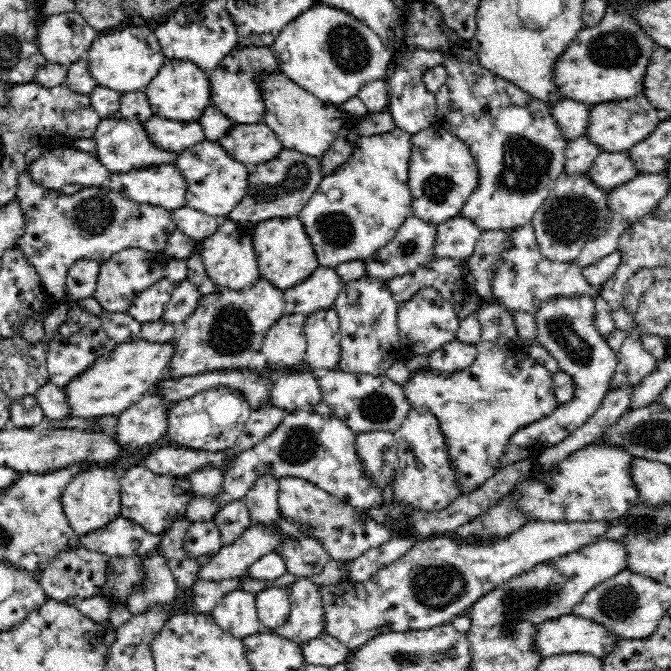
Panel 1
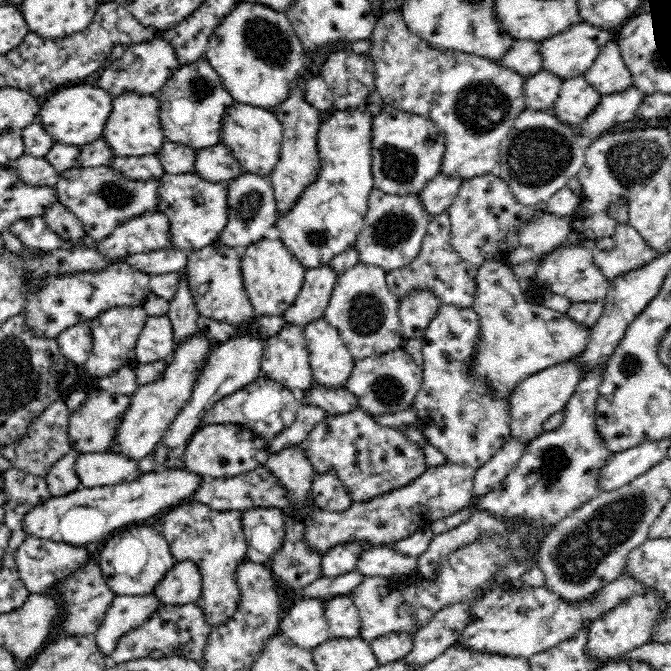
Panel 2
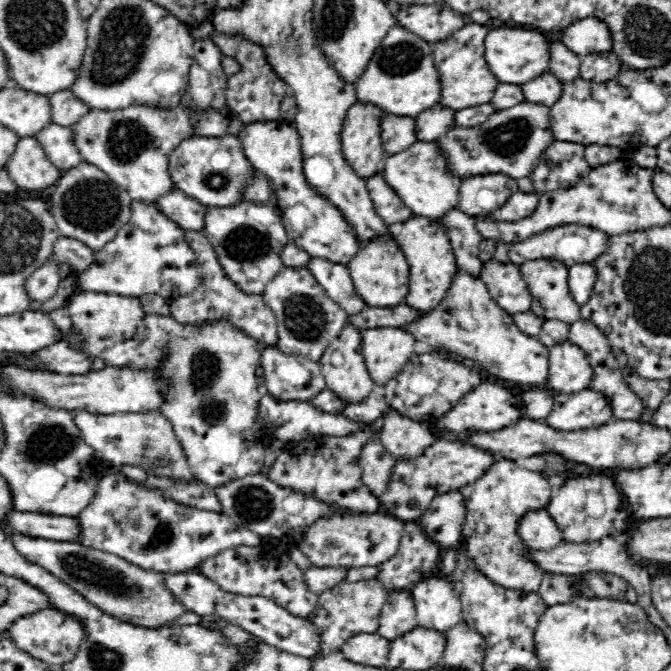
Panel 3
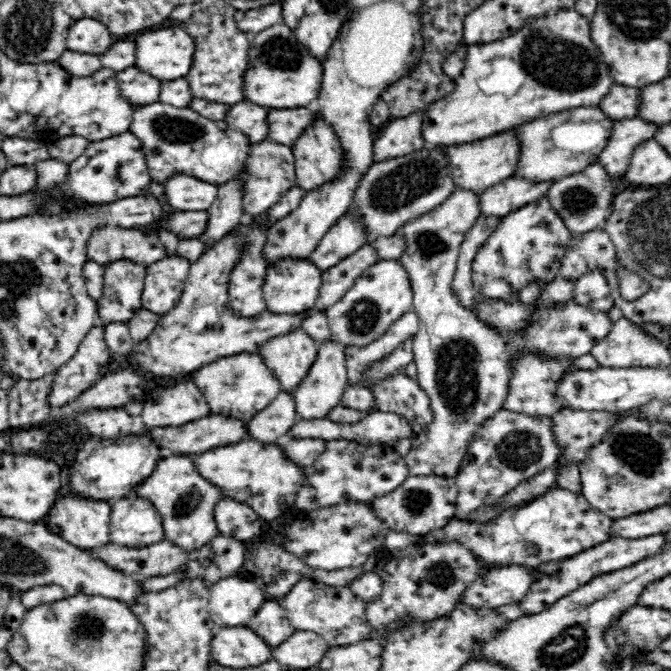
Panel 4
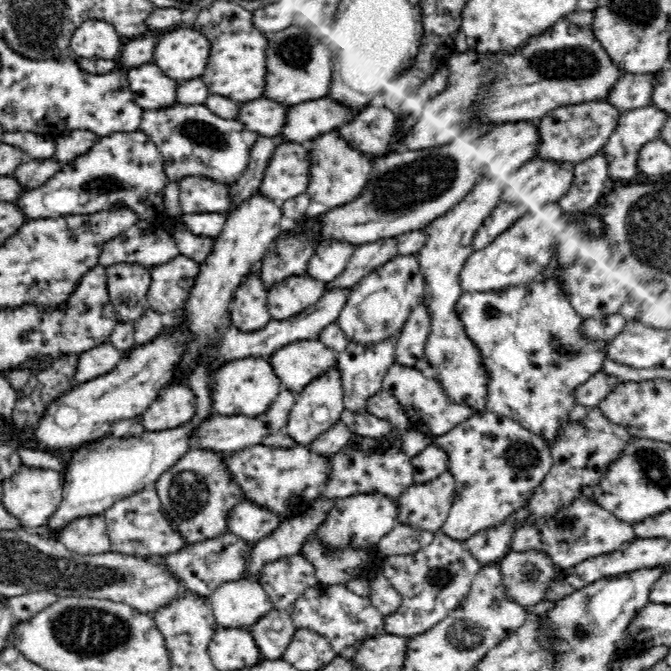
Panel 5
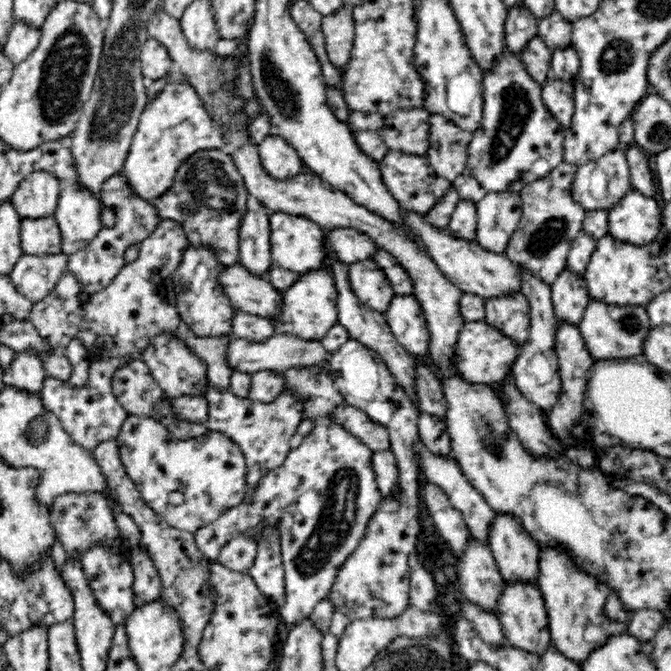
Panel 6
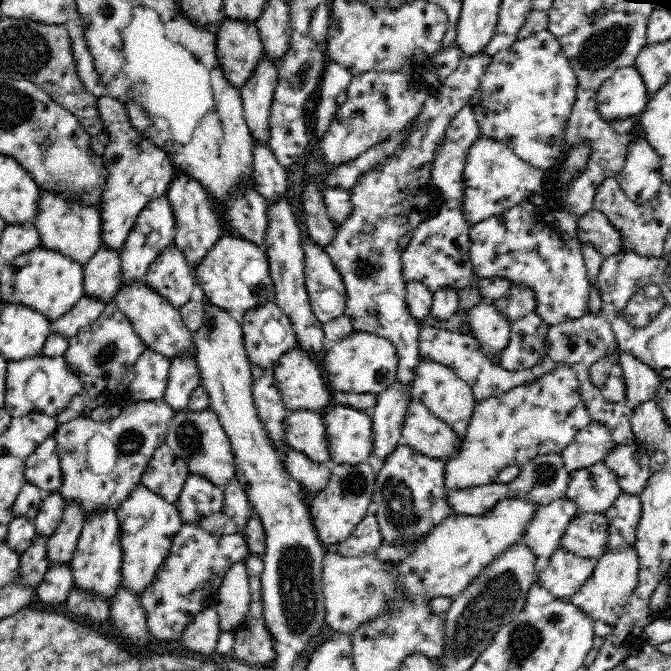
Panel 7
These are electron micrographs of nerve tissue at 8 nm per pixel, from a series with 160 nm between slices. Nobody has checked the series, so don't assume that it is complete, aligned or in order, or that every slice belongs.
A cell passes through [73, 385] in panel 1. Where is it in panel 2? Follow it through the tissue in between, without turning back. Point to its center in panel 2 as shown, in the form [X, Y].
[153, 407]

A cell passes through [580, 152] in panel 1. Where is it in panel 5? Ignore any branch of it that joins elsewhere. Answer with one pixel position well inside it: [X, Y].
[636, 127]

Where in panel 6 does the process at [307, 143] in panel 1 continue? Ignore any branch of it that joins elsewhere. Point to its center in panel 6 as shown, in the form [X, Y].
[483, 354]

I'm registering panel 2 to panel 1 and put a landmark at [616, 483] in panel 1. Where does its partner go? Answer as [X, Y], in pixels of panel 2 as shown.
[644, 409]

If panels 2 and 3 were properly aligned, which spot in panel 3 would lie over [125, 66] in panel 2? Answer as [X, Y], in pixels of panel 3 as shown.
[472, 23]

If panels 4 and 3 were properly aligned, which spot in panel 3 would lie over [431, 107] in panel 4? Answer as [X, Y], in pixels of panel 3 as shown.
[239, 107]

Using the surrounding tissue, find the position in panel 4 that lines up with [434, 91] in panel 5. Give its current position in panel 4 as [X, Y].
[438, 94]

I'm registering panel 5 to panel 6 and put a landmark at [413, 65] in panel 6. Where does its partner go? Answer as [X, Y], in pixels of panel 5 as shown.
[63, 285]

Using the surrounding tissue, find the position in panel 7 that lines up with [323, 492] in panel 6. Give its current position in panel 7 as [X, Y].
[399, 193]

